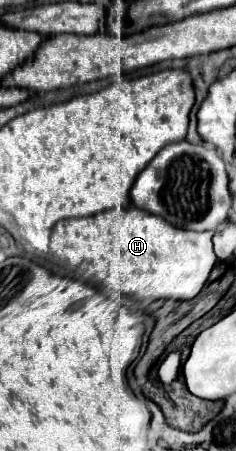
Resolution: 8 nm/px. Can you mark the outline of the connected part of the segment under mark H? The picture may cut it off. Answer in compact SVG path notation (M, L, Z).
M116 208L88 218L60 220L52 228L50 248L56 258L84 268L92 278L104 282L120 296L190 300L202 290L216 264L212 236L212 230L192 232L176 228L164 222L164 218L138 208Z

